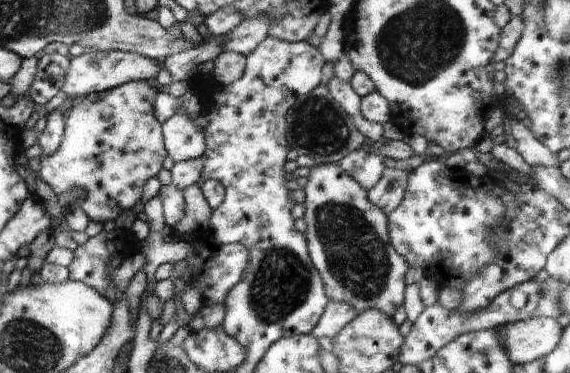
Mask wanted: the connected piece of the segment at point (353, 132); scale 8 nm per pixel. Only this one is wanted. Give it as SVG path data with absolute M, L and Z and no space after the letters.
M325 61L320 85L314 91L302 94L287 114L287 139L290 148L299 156L306 155L318 164L336 164L351 151L366 147L366 138L358 131L354 118L346 114L328 90L327 84L333 76L334 63Z

